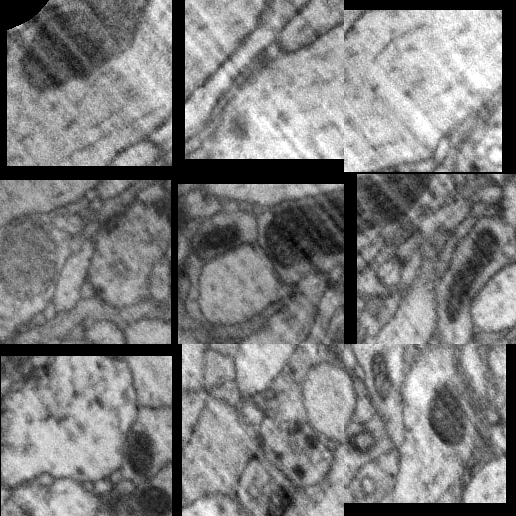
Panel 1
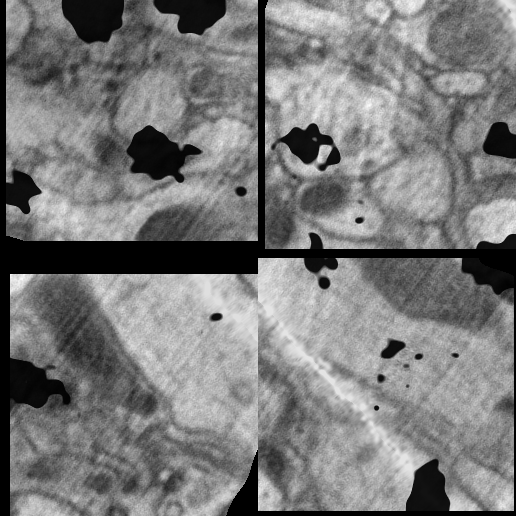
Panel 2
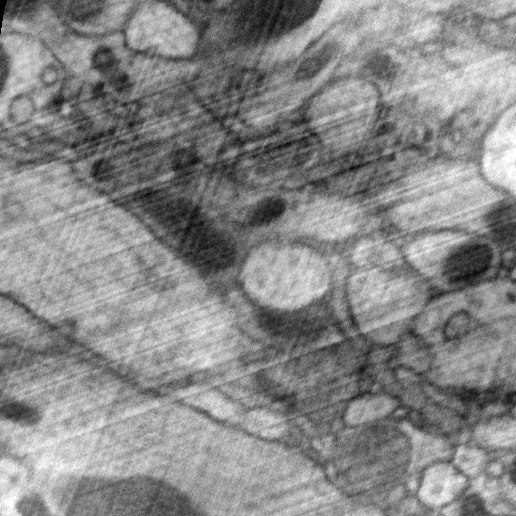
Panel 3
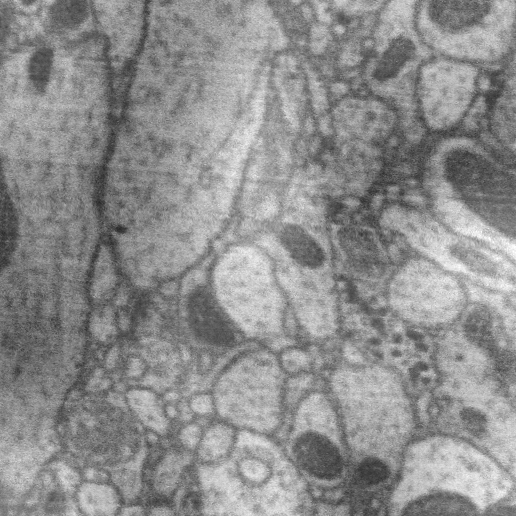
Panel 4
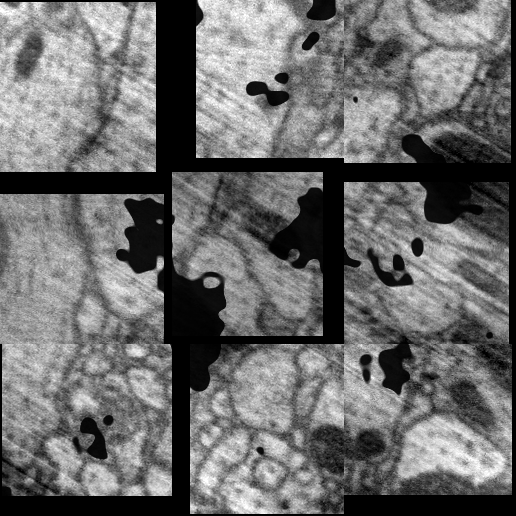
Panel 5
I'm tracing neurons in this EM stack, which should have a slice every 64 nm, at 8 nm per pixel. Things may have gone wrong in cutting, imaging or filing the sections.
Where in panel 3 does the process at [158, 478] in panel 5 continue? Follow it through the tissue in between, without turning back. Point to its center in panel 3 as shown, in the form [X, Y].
[492, 434]

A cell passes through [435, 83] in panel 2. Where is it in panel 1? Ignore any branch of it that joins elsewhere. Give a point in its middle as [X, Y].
[68, 296]

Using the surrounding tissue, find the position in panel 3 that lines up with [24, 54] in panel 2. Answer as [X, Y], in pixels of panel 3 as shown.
[480, 135]

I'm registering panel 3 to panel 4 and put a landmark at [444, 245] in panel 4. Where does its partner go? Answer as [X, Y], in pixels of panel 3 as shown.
[303, 77]

